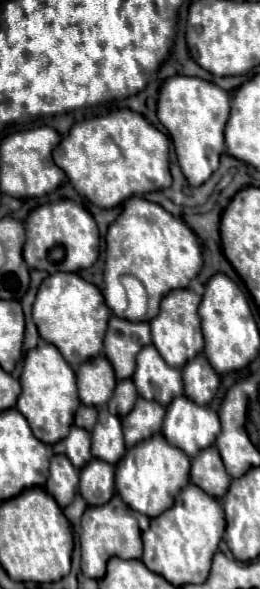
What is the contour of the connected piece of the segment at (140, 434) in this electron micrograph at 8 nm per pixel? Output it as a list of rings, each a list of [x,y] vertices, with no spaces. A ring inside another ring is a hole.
[[[139,398],[131,414],[121,418],[127,448],[135,446],[141,440],[151,438],[151,434],[159,434],[163,424],[163,414],[165,414],[165,408],[161,404]]]

